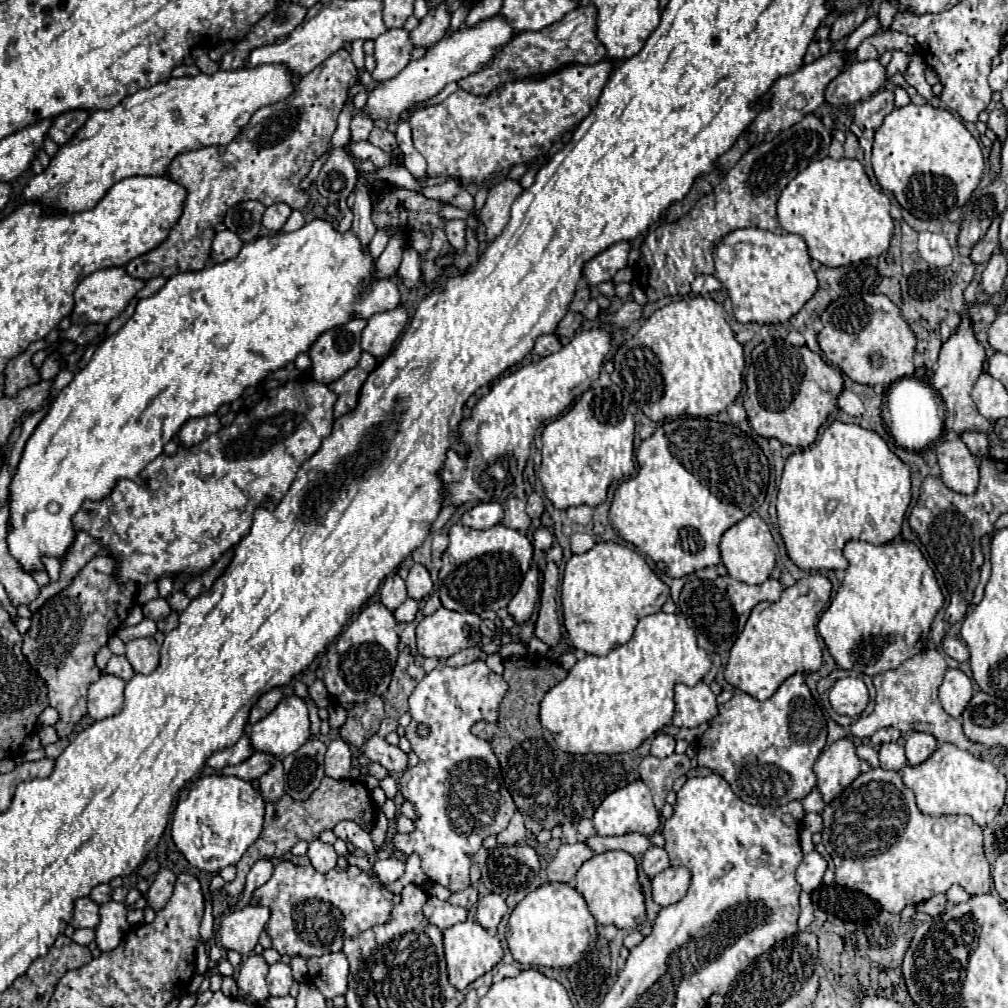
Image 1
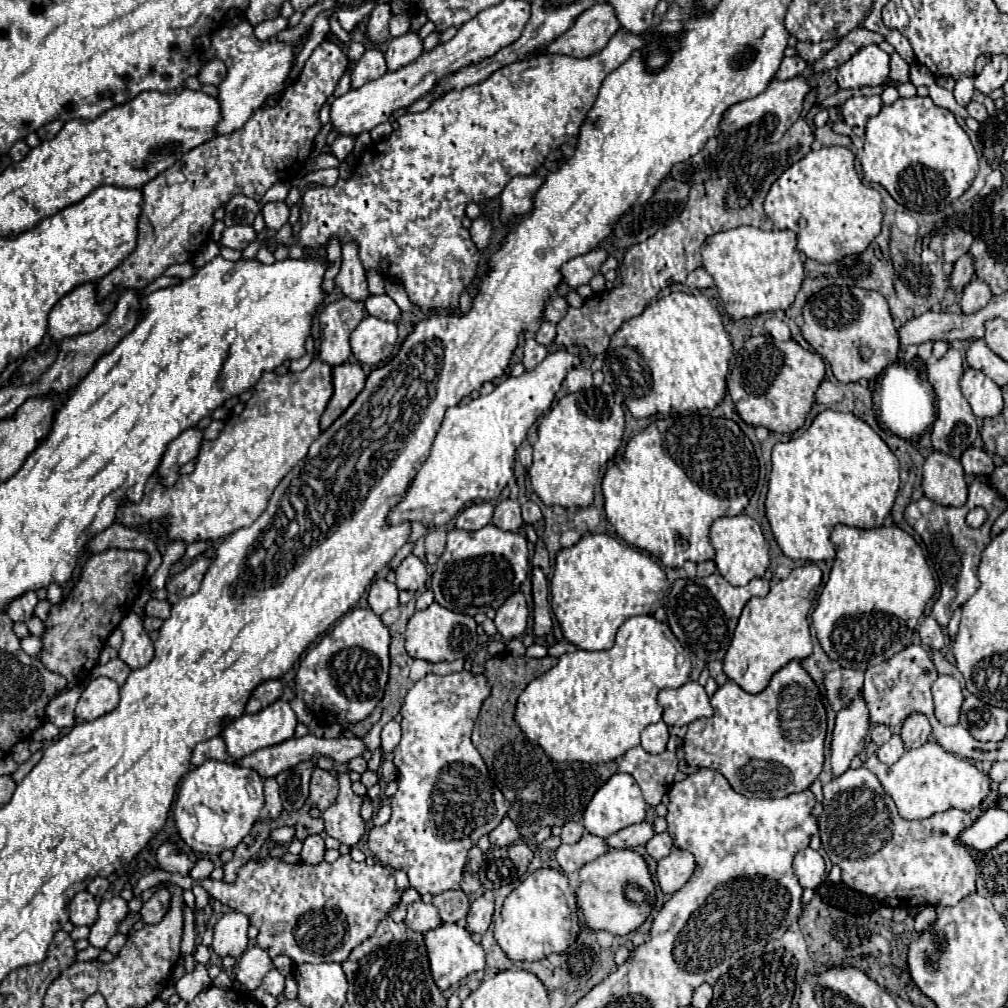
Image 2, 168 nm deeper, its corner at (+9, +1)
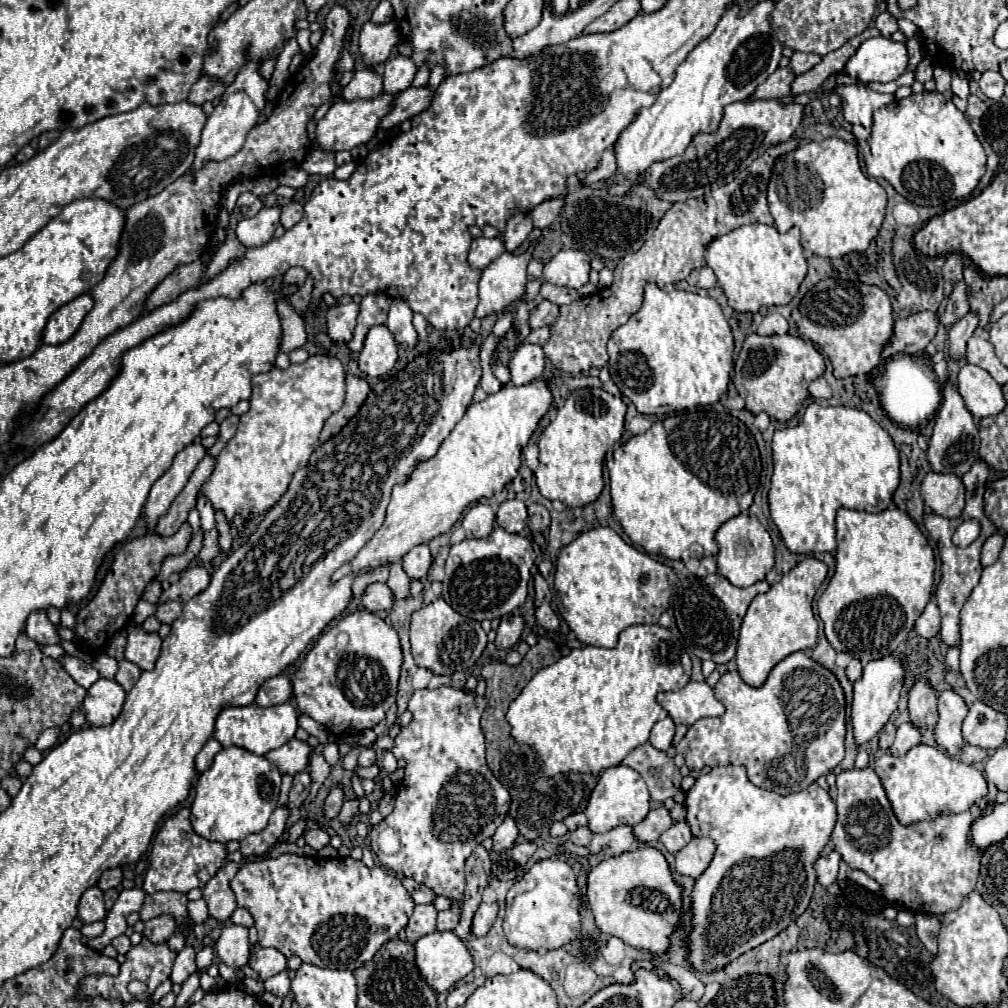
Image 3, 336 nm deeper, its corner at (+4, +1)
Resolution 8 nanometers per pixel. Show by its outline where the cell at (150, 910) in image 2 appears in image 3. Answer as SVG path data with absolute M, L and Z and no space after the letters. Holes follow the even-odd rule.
M162 914L162 916L156 916L152 920L146 922L146 928L144 928L144 936L150 938L152 942L166 942L176 930L176 920L174 916L170 914Z

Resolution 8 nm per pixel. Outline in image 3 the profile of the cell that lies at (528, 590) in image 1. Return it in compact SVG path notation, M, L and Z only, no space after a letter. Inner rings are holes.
M516 610L514 614L502 618L498 630L496 630L496 646L510 650L520 642L520 634L524 630L524 618L522 614Z

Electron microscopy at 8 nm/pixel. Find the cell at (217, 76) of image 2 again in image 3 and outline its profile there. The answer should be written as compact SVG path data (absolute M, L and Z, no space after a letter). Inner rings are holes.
M202 76L190 90L190 96L188 96L188 102L192 104L204 104L206 100L214 100L214 98L220 98L224 94L226 86L222 80L218 78L210 78L210 76Z

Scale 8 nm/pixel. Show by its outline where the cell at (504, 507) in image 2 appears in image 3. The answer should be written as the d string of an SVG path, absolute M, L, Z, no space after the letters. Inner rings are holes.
M506 500L500 504L496 512L496 522L508 532L520 534L528 526L528 514L526 504L522 500Z

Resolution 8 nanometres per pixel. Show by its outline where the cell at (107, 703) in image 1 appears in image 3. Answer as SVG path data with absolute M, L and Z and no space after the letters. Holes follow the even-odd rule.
M98 678L90 688L82 704L82 712L92 726L106 726L116 720L124 704L124 688L116 680Z

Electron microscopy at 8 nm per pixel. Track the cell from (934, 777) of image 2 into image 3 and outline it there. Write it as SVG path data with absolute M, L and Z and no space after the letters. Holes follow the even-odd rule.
M918 744L900 758L884 754L874 762L874 770L880 776L894 814L902 824L934 820L938 814L966 812L988 794L984 774L976 766L964 764L946 754L942 748L928 744Z

